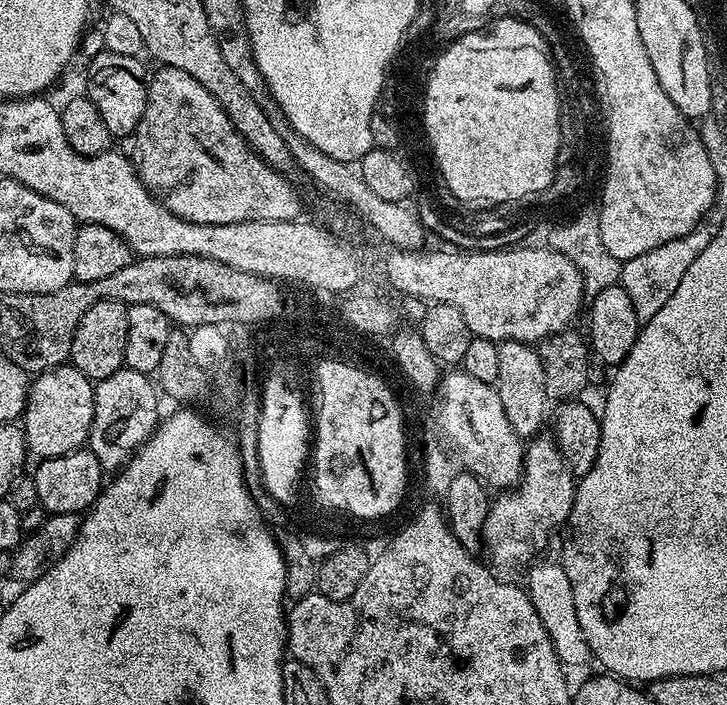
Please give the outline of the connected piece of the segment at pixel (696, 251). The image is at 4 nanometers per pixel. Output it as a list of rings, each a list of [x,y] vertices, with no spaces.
[[[701,226],[691,231],[690,234],[683,235],[680,239],[672,239],[670,242],[662,243],[654,250],[640,254],[637,258],[625,261],[621,265],[619,283],[630,295],[630,300],[634,305],[634,312],[638,315],[638,320],[643,324],[654,318],[678,284],[682,282],[682,277],[689,270],[690,265],[698,258],[702,251],[706,250],[711,240],[711,231],[707,227]]]

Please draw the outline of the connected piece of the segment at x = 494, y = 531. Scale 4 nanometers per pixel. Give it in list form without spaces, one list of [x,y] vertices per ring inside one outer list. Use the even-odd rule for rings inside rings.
[[[537,435],[527,445],[524,475],[519,484],[511,490],[501,491],[497,495],[500,497],[497,500],[495,497],[488,505],[482,544],[486,552],[488,548],[488,556],[497,569],[527,565],[532,560],[531,556],[538,555],[547,546],[548,539],[567,525],[568,516],[572,513],[577,481],[555,439],[544,435]]]

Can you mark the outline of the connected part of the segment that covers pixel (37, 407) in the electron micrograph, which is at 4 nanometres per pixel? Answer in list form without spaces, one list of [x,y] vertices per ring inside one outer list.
[[[71,363],[41,372],[31,381],[22,427],[33,457],[49,460],[87,445],[90,422],[94,418],[93,387],[93,381],[87,380]]]

